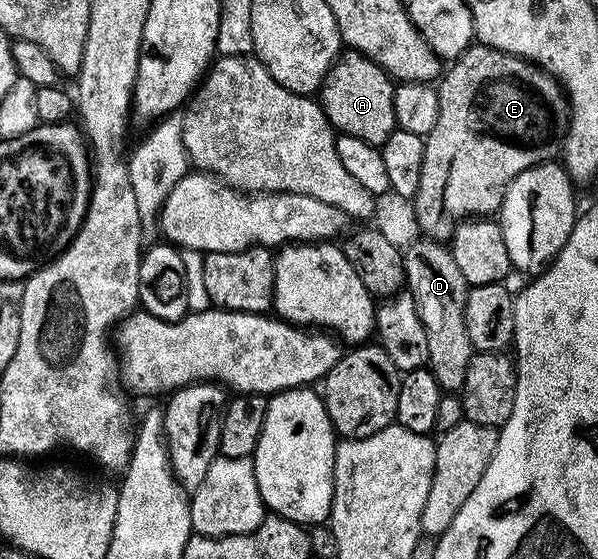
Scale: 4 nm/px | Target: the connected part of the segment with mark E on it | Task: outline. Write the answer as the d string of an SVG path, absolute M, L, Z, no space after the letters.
M474 44L468 50L464 50L461 57L456 59L450 66L453 67L450 70L448 67L440 79L440 82L442 81L441 86L436 87L439 116L437 117L435 128L431 128L431 132L424 135L423 173L419 176L419 192L415 192L415 196L411 199L420 233L426 239L432 239L442 244L448 243L452 239L454 230L457 229L462 220L473 220L478 216L496 215L501 209L507 188L515 180L515 176L527 172L533 166L541 166L545 162L554 161L560 155L563 119L569 112L568 101L558 82L534 66L533 63L527 62L523 58L516 58L513 54L496 50L490 46Z

